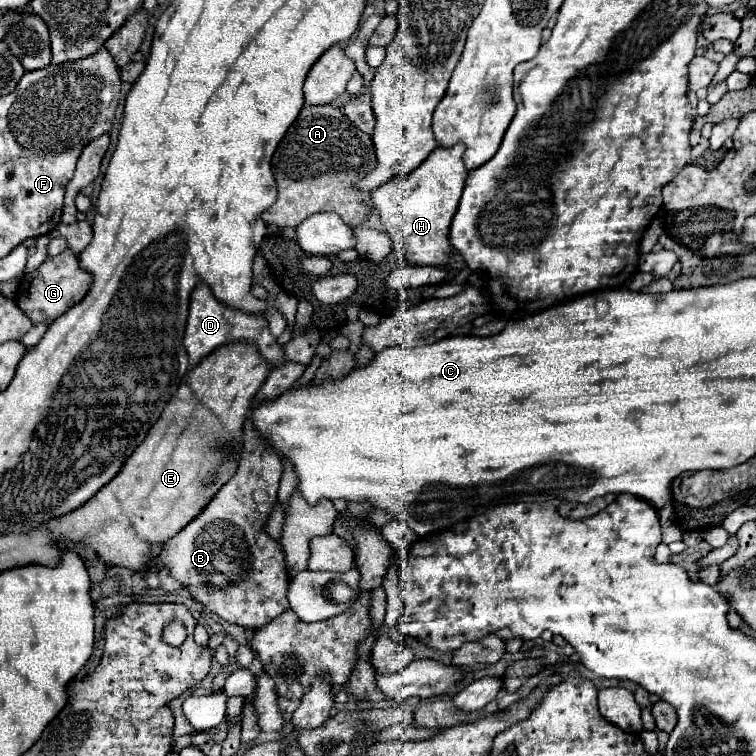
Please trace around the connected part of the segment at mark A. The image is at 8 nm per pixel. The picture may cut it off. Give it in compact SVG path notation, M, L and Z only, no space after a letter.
M303 106L273 156L273 174L279 196L263 220L279 230L297 226L317 212L335 212L351 228L363 224L375 210L369 192L359 192L355 184L377 164L375 146L369 134L361 132L339 108Z

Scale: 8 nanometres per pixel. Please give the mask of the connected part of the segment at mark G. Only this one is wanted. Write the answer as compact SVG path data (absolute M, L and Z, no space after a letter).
M65 250L55 258L47 258L31 276L21 280L15 302L33 324L41 324L47 320L53 322L55 318L65 314L71 306L75 306L85 298L89 284L91 284L91 278L87 276L85 270L79 268L77 256L71 250Z

